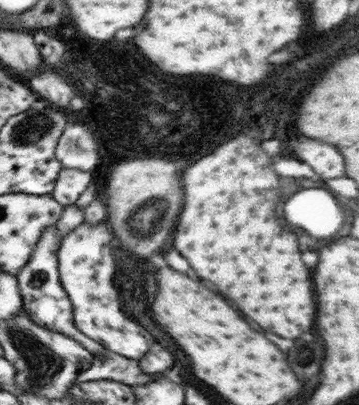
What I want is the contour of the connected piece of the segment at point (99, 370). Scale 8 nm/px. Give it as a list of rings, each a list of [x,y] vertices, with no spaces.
[[[109,352],[105,356],[95,358],[91,368],[79,375],[77,384],[89,380],[115,380],[115,382],[135,386],[135,384],[151,382],[151,376],[139,368],[138,360],[127,360],[123,356],[115,356],[115,352]]]

